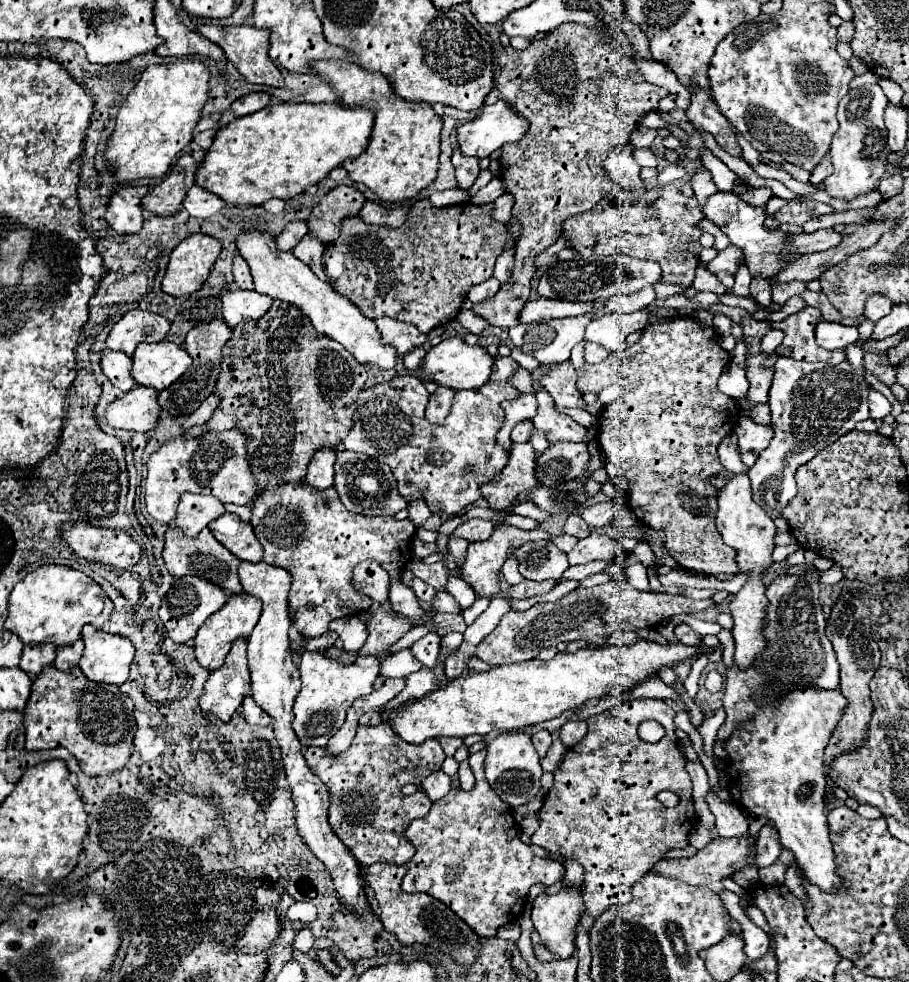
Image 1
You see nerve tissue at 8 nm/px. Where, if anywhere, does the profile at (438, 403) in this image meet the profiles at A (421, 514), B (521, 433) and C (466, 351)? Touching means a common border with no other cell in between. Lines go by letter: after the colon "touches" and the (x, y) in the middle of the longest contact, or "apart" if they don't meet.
A: apart
B: apart
C: touches (447, 387)

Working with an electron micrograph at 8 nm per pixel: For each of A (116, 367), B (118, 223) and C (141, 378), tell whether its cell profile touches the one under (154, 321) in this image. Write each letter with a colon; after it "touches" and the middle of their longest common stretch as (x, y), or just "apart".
A: touches (119, 351)
B: apart
C: touches (146, 342)

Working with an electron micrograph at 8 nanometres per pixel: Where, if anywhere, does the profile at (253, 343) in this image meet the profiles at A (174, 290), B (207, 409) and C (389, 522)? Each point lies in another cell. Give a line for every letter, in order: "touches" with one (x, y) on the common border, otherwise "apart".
A: apart
B: touches (216, 409)
C: touches (281, 483)

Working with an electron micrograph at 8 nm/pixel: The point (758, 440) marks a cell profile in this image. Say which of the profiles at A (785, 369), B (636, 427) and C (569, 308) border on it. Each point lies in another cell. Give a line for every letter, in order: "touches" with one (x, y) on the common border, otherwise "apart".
A: touches (765, 448)
B: touches (736, 422)
C: apart

